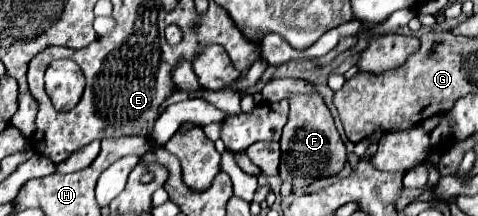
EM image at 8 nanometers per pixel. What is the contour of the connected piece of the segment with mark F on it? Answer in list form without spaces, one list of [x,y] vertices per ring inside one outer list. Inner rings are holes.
[[[288,95],[290,115],[284,125],[284,133],[280,139],[282,163],[280,163],[280,179],[290,181],[294,189],[308,187],[314,179],[332,177],[342,171],[348,161],[346,145],[340,133],[334,127],[334,119],[320,95]]]

